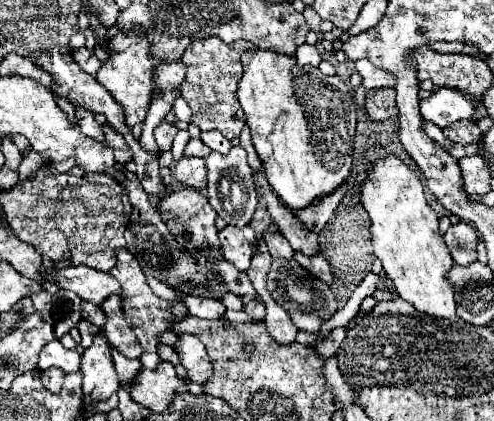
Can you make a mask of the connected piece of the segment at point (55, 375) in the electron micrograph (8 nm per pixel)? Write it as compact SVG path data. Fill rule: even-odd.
M51 367L51 369L41 371L41 381L43 381L43 387L47 387L47 391L51 391L51 393L61 391L63 377L65 377L65 373L63 373L61 369L57 369L57 367Z

